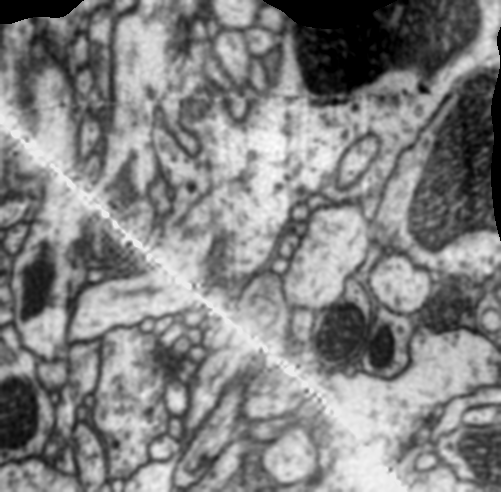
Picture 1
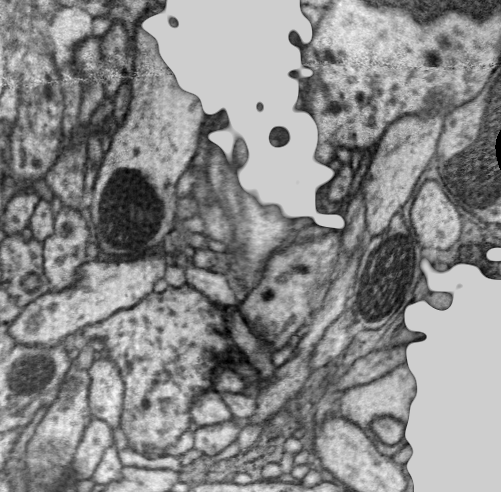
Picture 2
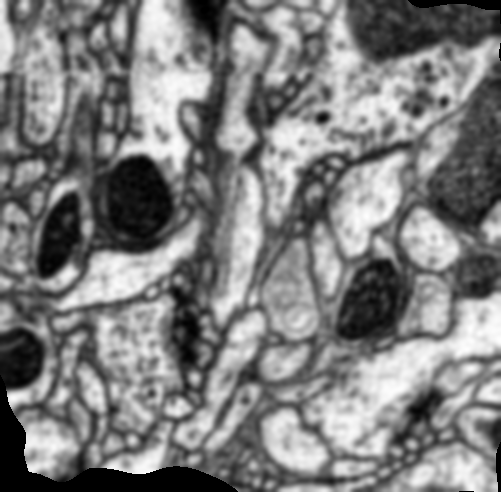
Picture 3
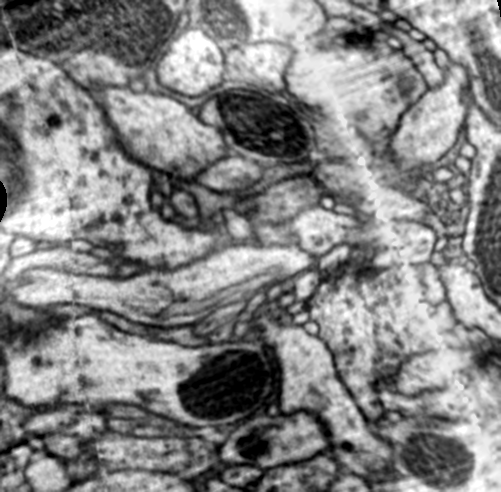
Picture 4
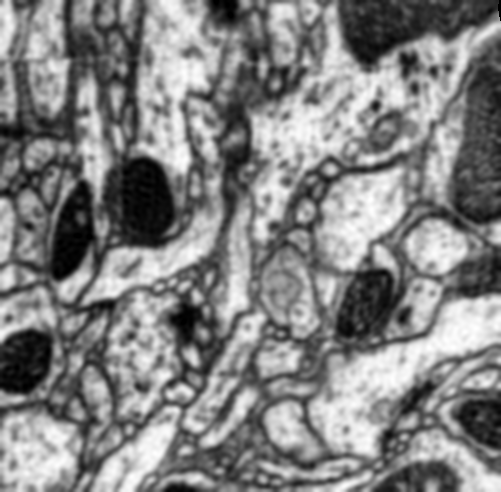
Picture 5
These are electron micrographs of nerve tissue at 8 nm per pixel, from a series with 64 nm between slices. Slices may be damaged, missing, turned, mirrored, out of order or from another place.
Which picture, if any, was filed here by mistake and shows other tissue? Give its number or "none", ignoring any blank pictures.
none

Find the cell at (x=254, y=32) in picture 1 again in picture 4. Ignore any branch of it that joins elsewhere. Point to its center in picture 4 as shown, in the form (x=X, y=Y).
(x=22, y=246)

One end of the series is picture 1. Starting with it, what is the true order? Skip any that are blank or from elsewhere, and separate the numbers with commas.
1, 5, 3, 4, 2

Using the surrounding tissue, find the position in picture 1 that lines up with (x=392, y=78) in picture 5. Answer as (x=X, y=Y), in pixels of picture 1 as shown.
(x=364, y=107)

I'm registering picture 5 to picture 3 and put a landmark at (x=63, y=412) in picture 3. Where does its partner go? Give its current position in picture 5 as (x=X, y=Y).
(x=64, y=415)

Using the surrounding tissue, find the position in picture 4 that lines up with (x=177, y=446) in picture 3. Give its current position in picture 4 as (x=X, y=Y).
(x=430, y=252)

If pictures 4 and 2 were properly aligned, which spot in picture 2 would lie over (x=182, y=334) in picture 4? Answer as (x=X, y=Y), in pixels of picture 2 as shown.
(x=196, y=172)

